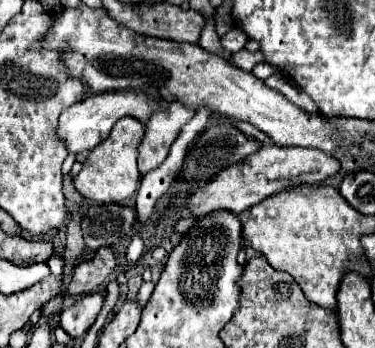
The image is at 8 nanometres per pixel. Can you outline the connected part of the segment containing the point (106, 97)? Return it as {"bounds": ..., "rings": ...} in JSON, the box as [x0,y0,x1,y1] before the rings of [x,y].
{"bounds":[58,90,158,154],"rings":[[[132,90],[128,92],[104,92],[104,94],[90,94],[86,96],[84,100],[72,104],[70,108],[66,108],[62,114],[60,114],[60,120],[58,120],[58,140],[64,142],[66,150],[70,154],[80,154],[80,152],[90,152],[94,150],[100,142],[104,142],[114,126],[114,120],[130,114],[130,116],[136,116],[140,122],[146,122],[148,114],[152,114],[152,106],[156,106],[158,100],[150,98],[150,96],[144,96],[144,94],[136,94]]]}

